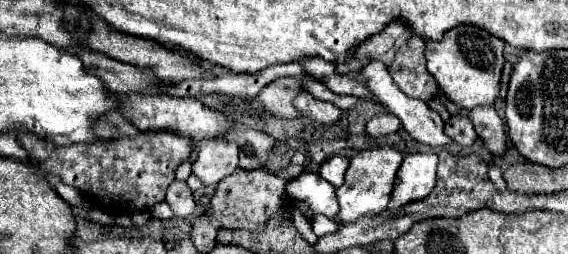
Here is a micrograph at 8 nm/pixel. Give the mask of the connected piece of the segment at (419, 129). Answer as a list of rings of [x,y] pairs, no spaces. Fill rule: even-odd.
[[[370,60],[364,68],[362,68],[362,74],[366,76],[368,80],[368,90],[374,94],[374,98],[384,106],[388,108],[392,114],[396,114],[400,120],[402,120],[402,126],[404,130],[414,138],[418,140],[420,144],[426,144],[430,148],[440,148],[440,146],[446,146],[450,144],[452,140],[444,134],[444,124],[442,124],[442,118],[438,112],[434,112],[428,104],[424,104],[422,100],[416,100],[416,98],[408,98],[396,84],[394,80],[390,78],[388,74],[388,68],[382,64],[382,62],[376,62],[376,60]]]

